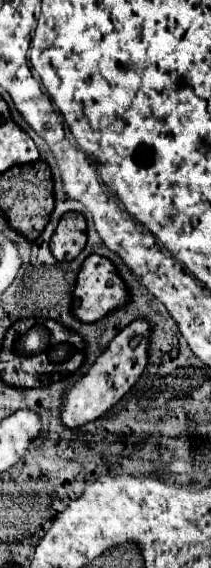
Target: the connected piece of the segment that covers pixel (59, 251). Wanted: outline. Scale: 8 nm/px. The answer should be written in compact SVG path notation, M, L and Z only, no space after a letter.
M66 213L52 239L50 239L50 251L60 261L70 261L78 257L78 253L86 245L86 221L78 213Z

